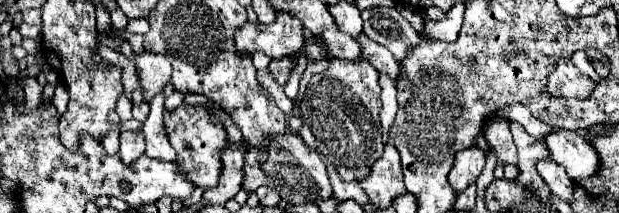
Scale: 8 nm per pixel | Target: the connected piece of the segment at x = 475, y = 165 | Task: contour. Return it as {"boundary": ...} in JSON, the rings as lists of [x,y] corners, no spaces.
{"boundary":[[[467,148],[461,150],[455,156],[455,164],[449,172],[449,184],[451,188],[459,194],[463,192],[469,184],[473,184],[477,180],[477,176],[481,174],[485,166],[485,152],[481,148]]]}

